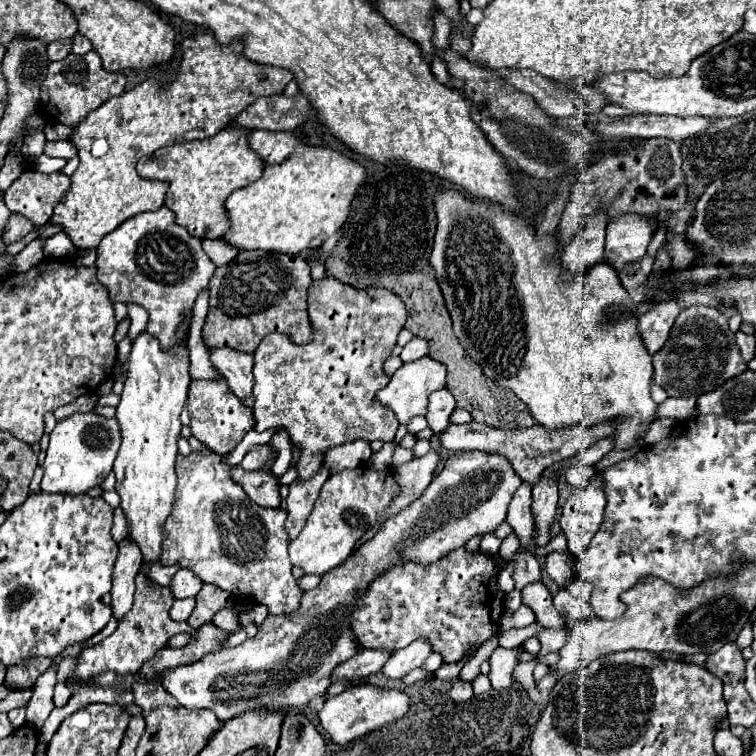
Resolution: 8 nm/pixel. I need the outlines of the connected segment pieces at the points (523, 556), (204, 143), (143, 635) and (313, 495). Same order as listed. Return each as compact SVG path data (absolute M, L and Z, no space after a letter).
M515 552L513 556L513 580L515 588L523 590L527 584L541 580L541 566L529 552Z
M229 126L205 140L191 140L159 148L155 154L137 162L137 172L141 178L169 182L165 204L177 216L177 224L187 228L191 236L201 240L223 238L223 234L231 228L225 200L231 192L255 182L265 168L257 152L249 148L249 134L251 132L247 128Z
M139 572L137 574L137 592L135 592L135 602L133 608L119 620L117 630L105 638L101 644L85 648L79 656L77 656L77 668L73 670L73 674L65 680L65 686L71 692L79 692L83 688L97 688L99 684L93 684L93 680L97 678L97 674L101 672L117 672L117 676L125 676L125 672L133 674L141 668L141 664L149 658L153 658L153 654L157 650L161 650L167 640L179 632L189 632L193 634L195 630L187 624L187 622L175 622L169 616L169 608L175 602L173 592L169 586L159 586L153 584L149 580L147 574Z
M323 466L321 472L317 472L311 480L307 480L307 482L295 480L289 486L287 520L285 520L285 532L287 532L289 540L293 540L301 532L301 528L303 528L307 516L311 514L311 508L319 496L319 490L327 478L329 478L329 470Z

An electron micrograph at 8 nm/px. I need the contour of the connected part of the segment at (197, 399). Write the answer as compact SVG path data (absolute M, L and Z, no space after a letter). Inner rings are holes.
M225 376L213 380L193 380L189 384L187 410L191 416L193 436L217 454L231 452L241 442L241 438L255 426L253 408L245 408L245 404L241 404L241 400L237 400L237 396L229 392L229 384L225 384Z

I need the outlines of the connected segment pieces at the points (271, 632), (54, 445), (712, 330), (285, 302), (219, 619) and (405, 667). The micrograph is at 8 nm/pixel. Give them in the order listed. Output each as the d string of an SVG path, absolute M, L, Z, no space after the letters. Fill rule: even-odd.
M457 452L447 462L441 474L427 486L421 498L417 498L409 508L403 508L397 516L391 516L383 522L379 532L361 544L341 566L333 568L333 572L327 572L319 586L305 592L301 598L301 604L297 612L273 616L269 614L263 624L259 626L259 632L245 640L241 646L235 648L223 648L219 652L203 656L199 662L189 666L179 666L175 670L169 670L161 676L161 684L167 692L171 692L179 704L187 708L209 708L217 714L221 722L227 722L235 716L241 716L249 710L279 710L289 712L293 708L301 710L305 708L313 698L321 698L327 694L327 688L331 686L331 672L341 662L353 658L361 646L357 644L357 638L351 630L351 614L355 610L357 598L369 590L369 586L375 582L375 578L383 576L397 564L405 562L419 562L423 566L433 564L441 560L451 550L463 548L473 536L495 532L507 516L507 506L519 488L521 478L511 468L511 464L499 456L489 452Z
M77 412L65 420L59 420L49 436L41 490L81 494L93 486L99 486L113 468L113 460L117 456L119 444L121 444L121 434L115 418L109 420L95 412L85 412L85 414Z
M711 306L685 308L671 328L667 344L653 356L653 380L669 396L701 396L729 380L727 316Z
M243 250L229 264L215 268L209 282L209 312L203 326L205 346L229 346L241 352L255 352L257 344L269 332L283 332L293 338L295 344L305 344L311 340L311 326L307 316L307 288L311 282L309 264L301 256L289 256L279 252L263 250Z
M225 608L221 612L217 612L213 616L213 622L223 628L223 630L233 630L235 626L239 626L239 620L237 620L237 610L235 608Z
M417 638L409 646L393 652L391 658L387 660L387 664L383 666L383 672L389 678L403 678L413 668L419 668L431 654L433 654L431 644L423 638Z

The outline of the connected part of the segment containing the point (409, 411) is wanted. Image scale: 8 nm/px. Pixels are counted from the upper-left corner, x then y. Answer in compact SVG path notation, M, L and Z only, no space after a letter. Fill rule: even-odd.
M423 356L423 358L415 360L415 362L403 364L391 376L391 382L381 392L377 392L377 400L381 404L389 406L395 412L395 416L397 416L397 420L401 424L407 424L413 416L419 416L419 414L425 416L425 408L429 404L431 392L445 388L445 384L447 384L447 370L445 370L445 366L441 362L429 358L429 356Z

